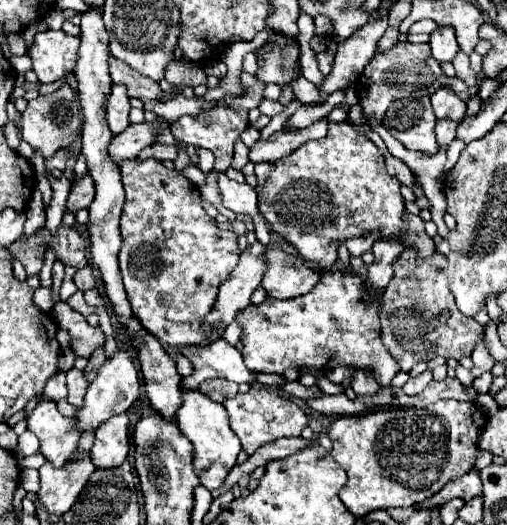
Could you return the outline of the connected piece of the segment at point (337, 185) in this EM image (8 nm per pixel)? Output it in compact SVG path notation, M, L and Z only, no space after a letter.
M330 123L328 135L318 141L308 141L298 151L282 161L256 165L256 191L260 211L272 229L292 243L298 253L328 269L338 259L338 245L362 233L380 231L384 237L394 237L402 223L408 223L406 247L414 245L418 255L436 253L434 241L424 233L424 221L404 209L400 183L388 175L378 147L354 127Z

